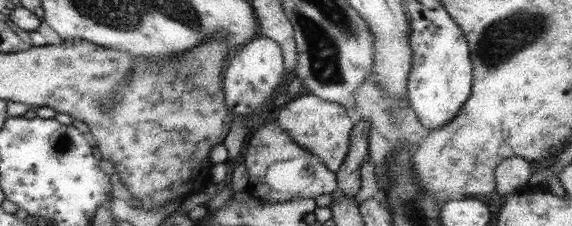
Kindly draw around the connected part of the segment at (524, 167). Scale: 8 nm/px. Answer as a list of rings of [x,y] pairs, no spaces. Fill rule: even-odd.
[[[522,157],[504,159],[495,170],[497,193],[503,195],[527,187],[534,171],[531,162]]]

